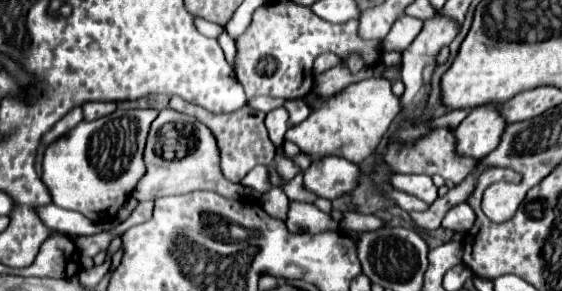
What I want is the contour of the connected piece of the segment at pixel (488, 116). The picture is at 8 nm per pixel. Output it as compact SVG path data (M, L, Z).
M494 104L472 108L470 114L462 120L462 124L456 128L458 152L478 160L486 158L500 144L504 128L506 122L504 118L500 118L500 112Z

